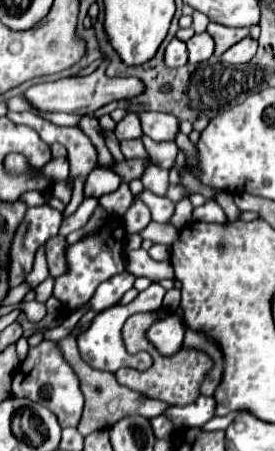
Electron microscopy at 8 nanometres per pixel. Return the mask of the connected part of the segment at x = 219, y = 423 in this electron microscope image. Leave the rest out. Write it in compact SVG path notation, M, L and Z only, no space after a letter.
M229 413L229 415L225 415L225 417L213 417L213 419L209 419L209 421L201 427L201 431L219 431L219 429L225 429L225 427L233 421L233 415L239 415L239 413Z

